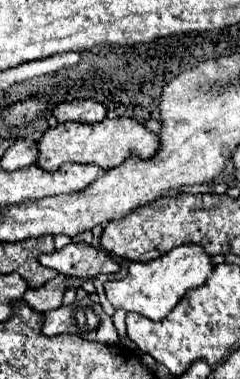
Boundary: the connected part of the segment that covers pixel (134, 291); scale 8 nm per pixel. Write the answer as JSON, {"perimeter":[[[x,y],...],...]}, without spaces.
{"perimeter":[[[183,245],[145,263],[133,261],[129,265],[127,277],[105,283],[105,293],[115,309],[135,311],[139,315],[149,317],[151,321],[161,321],[163,317],[169,315],[169,311],[179,303],[179,299],[189,289],[205,283],[211,269],[213,269],[211,257],[207,257],[207,253],[199,245]]]}

